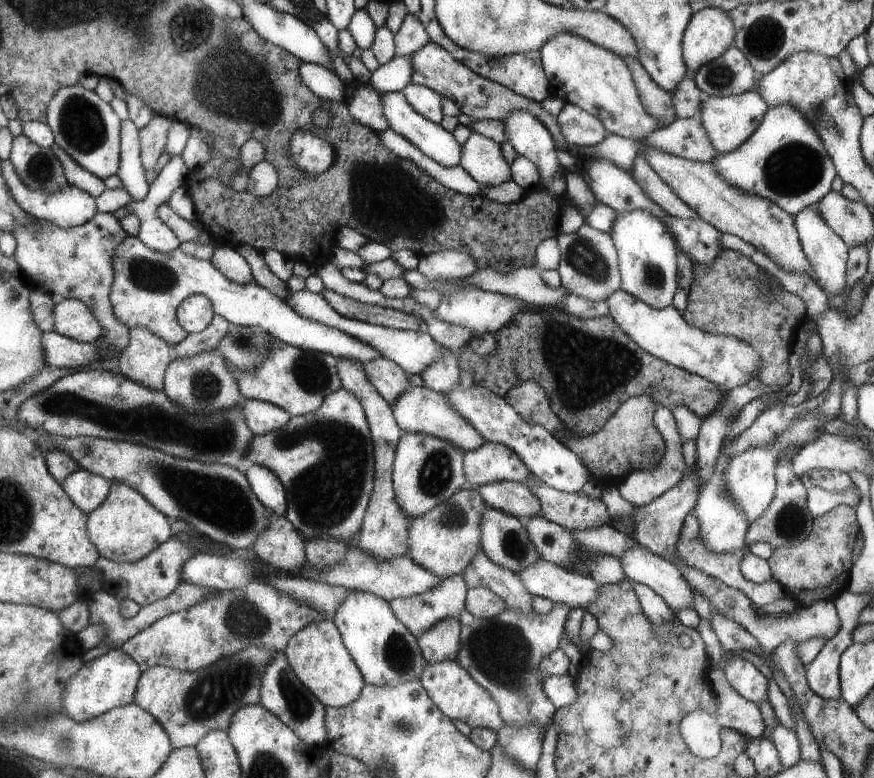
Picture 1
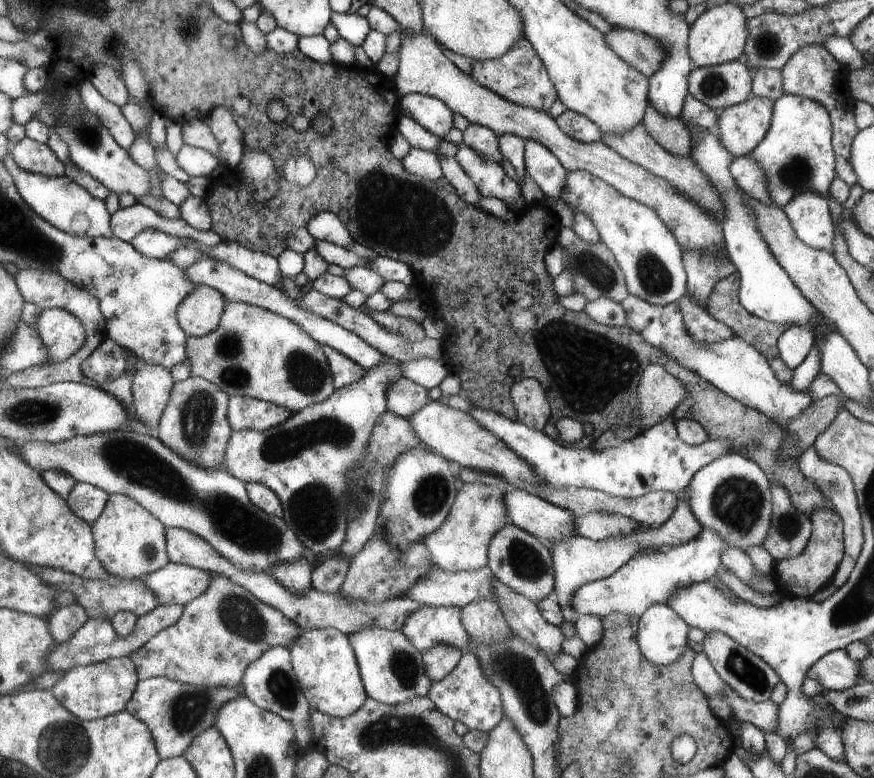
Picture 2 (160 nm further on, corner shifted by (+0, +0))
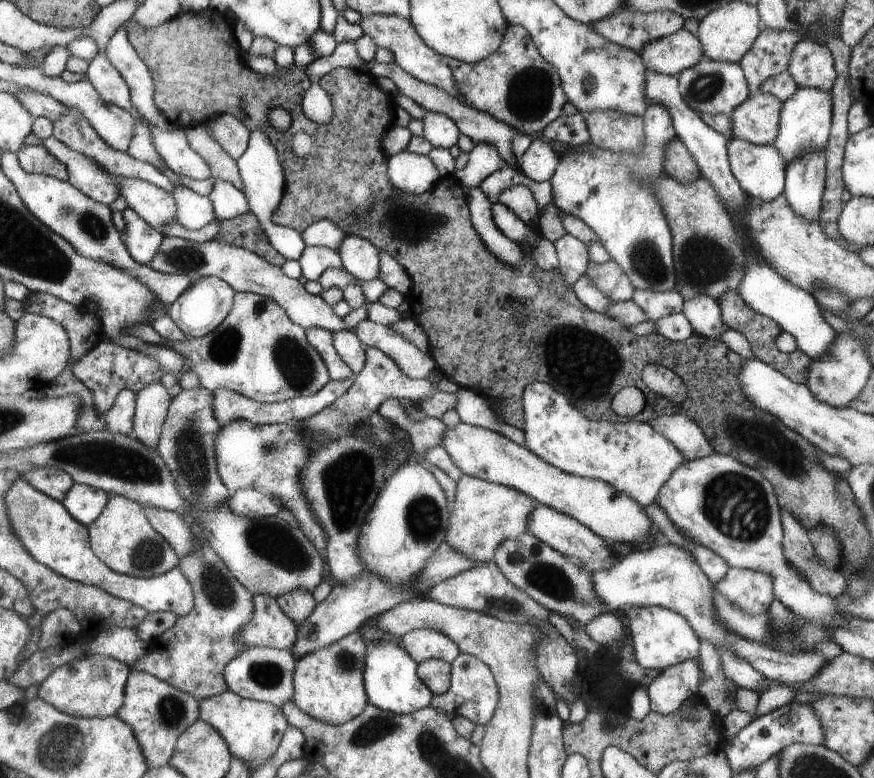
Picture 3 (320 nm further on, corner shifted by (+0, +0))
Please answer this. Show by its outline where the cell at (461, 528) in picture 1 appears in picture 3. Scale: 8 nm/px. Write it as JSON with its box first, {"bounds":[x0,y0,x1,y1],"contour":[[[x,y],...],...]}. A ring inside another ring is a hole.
{"bounds":[444,474,534,564],"contour":[[[462,474],[456,480],[452,516],[444,542],[468,559],[480,564],[488,563],[505,539],[517,538],[521,533],[528,532],[528,516],[534,504],[532,497],[516,488]]]}

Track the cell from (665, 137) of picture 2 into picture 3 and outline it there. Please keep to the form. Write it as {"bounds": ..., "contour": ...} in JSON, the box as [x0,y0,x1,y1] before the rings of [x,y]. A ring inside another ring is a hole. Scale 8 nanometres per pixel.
{"bounds":[664,139,701,183],"contour":[[[673,139],[672,143],[665,147],[664,158],[665,176],[673,177],[681,183],[690,183],[701,177],[696,161],[679,139]]]}

